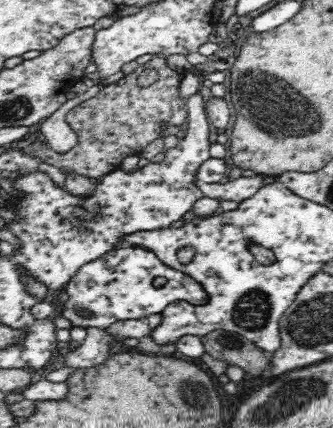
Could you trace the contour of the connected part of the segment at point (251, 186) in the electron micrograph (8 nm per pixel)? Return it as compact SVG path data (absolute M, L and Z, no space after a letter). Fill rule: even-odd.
M255 174L249 177L240 176L238 179L225 184L208 184L196 179L193 186L199 188L207 197L240 202L257 193L258 189L261 189L270 180L271 178L267 174Z

